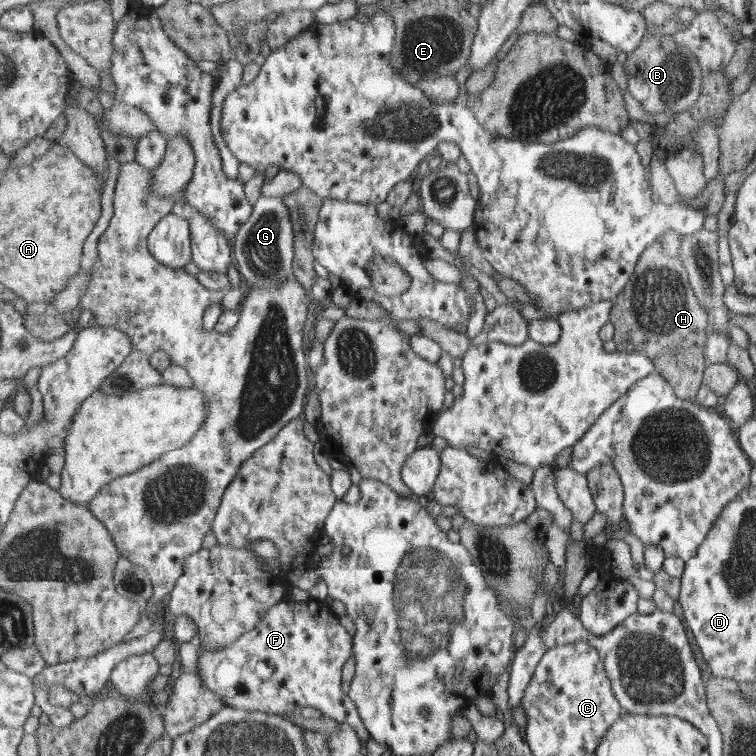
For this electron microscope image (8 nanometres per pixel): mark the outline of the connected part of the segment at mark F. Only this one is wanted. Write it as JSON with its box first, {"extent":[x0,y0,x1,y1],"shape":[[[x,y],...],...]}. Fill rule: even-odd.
{"extent":[195,599,373,744],"shape":[[[290,599],[284,601],[277,605],[277,607],[271,608],[267,611],[266,616],[260,620],[258,626],[255,627],[255,630],[251,632],[246,632],[245,635],[241,638],[237,638],[233,644],[222,648],[222,650],[206,650],[204,645],[201,643],[201,651],[198,654],[197,668],[195,668],[195,674],[201,677],[204,680],[204,683],[216,694],[220,695],[221,700],[225,704],[229,704],[229,707],[235,707],[240,709],[245,709],[248,711],[263,711],[268,713],[273,713],[276,715],[283,714],[287,711],[298,712],[299,709],[303,706],[311,706],[313,708],[319,709],[323,715],[335,719],[336,722],[343,722],[351,725],[355,732],[358,734],[358,737],[362,740],[363,744],[367,740],[373,738],[372,734],[369,732],[369,729],[366,727],[366,724],[362,721],[362,716],[358,711],[357,704],[354,700],[341,690],[341,678],[343,678],[343,667],[347,664],[347,661],[354,658],[354,635],[349,634],[341,622],[339,622],[339,616],[333,613],[331,607],[327,601],[319,601],[311,599],[309,601],[299,603],[294,602]]]}

